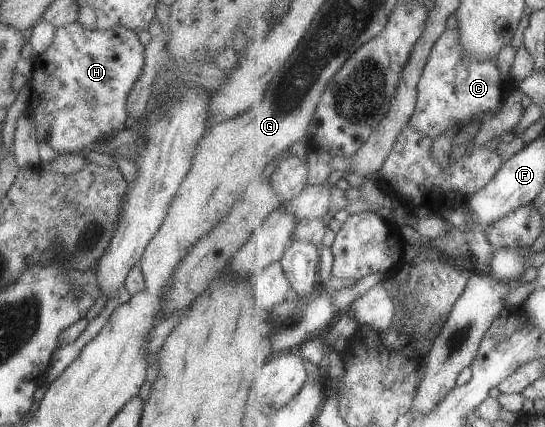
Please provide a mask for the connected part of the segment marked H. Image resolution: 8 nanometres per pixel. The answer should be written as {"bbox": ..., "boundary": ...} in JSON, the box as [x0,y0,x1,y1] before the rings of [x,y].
{"bbox":[27,22,144,154],"boundary":[[[77,22],[56,27],[53,41],[49,43],[49,47],[47,47],[42,54],[32,57],[32,75],[28,80],[30,94],[27,100],[27,109],[30,112],[31,118],[33,118],[32,135],[34,135],[36,141],[39,143],[47,143],[47,145],[50,145],[60,154],[82,154],[98,142],[103,142],[105,139],[109,139],[113,131],[121,130],[121,127],[129,122],[129,117],[126,114],[127,111],[125,111],[125,99],[127,99],[127,93],[131,91],[133,83],[135,83],[135,81],[137,81],[137,77],[141,75],[144,49],[143,45],[139,43],[137,35],[135,35],[131,29],[125,29],[125,27],[121,27],[121,25],[115,25],[115,27],[104,29],[103,31],[85,29],[83,25],[79,25]]]}

